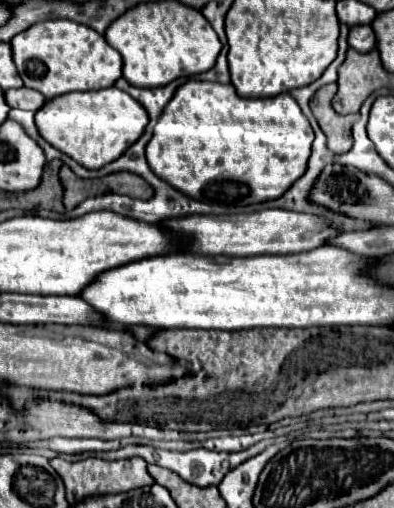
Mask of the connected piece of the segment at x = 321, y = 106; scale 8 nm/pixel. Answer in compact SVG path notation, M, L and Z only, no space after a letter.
M337 85L321 87L311 99L311 111L327 137L327 149L331 153L347 153L353 145L351 127L357 121L357 115L337 115L331 107L331 99L337 93Z

